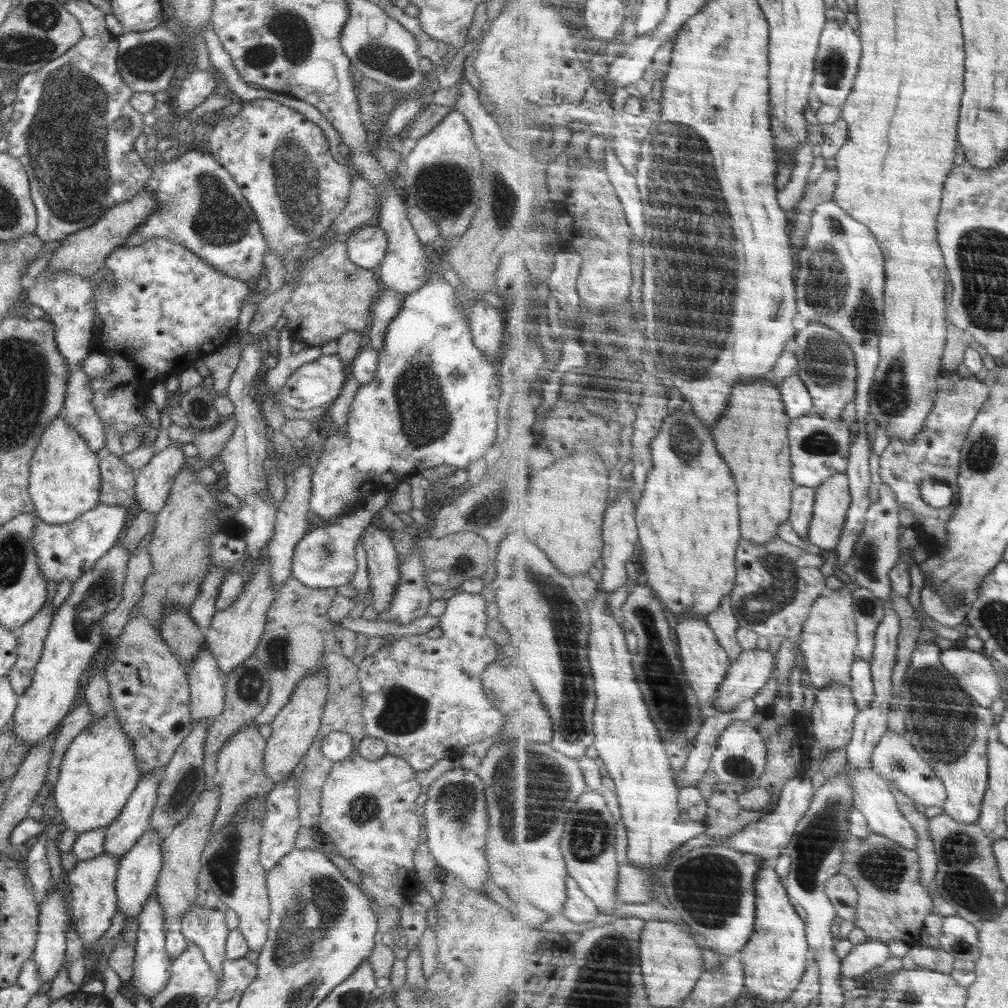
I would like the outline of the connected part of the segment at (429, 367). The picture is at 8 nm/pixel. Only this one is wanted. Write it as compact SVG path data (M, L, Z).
M434 273L427 278L427 281L418 290L410 291L402 301L401 312L399 312L392 322L388 325L388 331L384 334L384 347L378 352L378 367L376 375L372 382L368 382L366 386L360 386L355 393L354 401L348 412L347 423L348 428L346 437L342 437L338 433L338 429L334 428L333 435L330 435L323 444L322 451L316 457L313 467L313 476L311 481L311 497L309 500L310 514L313 523L319 525L336 524L336 520L344 515L350 514L358 510L364 505L366 498L379 490L385 490L384 484L381 482L382 474L391 472L395 474L398 483L404 483L406 478L416 476L426 469L433 469L442 464L452 466L454 469L467 469L469 464L480 460L481 458L490 459L489 453L494 446L494 440L498 439L498 416L502 416L502 410L505 406L501 402L501 388L498 385L498 369L497 365L488 362L488 359L474 346L469 326L467 325L467 317L463 312L463 308L459 305L456 289L449 282L443 279L442 275Z

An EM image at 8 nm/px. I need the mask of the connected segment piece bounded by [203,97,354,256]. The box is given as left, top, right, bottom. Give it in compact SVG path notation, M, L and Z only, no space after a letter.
M261 98L253 101L245 101L242 103L242 110L233 117L220 117L218 122L213 125L214 131L212 132L209 140L205 140L203 147L212 155L212 158L218 164L221 164L237 182L237 185L241 188L241 193L248 201L250 208L256 215L258 224L261 226L262 234L265 236L267 243L269 244L270 252L274 254L280 254L283 256L284 252L295 244L305 244L308 247L310 242L318 240L318 238L325 238L330 234L329 228L332 221L336 220L336 217L341 214L342 209L346 206L351 187L351 180L353 179L354 171L346 164L338 164L334 160L332 153L329 151L328 140L324 137L324 134L320 127L316 123L310 121L306 116L296 112L296 110L270 98Z

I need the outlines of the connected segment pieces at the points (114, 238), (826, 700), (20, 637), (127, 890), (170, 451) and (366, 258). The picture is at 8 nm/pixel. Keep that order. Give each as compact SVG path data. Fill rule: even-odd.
M143 188L126 202L111 206L92 226L69 234L61 241L48 260L45 271L54 274L56 271L72 271L74 274L89 278L100 271L105 264L106 257L117 247L122 246L131 232L143 223L143 220L157 209L157 198L149 188Z
M834 681L829 687L817 689L817 703L812 712L814 739L829 752L844 748L852 742L854 724L856 724L858 714L860 714L860 708L853 693L853 687L846 686L840 681Z
M44 603L42 608L24 626L16 630L17 659L7 674L11 687L18 695L32 684L35 666L44 650L44 641L51 626L53 608Z
M152 828L146 830L140 840L116 862L117 878L115 882L117 908L124 912L125 924L127 918L136 918L144 903L148 902L157 888L158 876L162 869L162 850L160 844L163 838Z
M175 444L154 454L136 471L135 498L143 511L157 514L166 504L174 480L187 461L182 448Z
M369 223L349 233L348 258L358 266L373 271L383 261L388 246L385 230L377 223Z

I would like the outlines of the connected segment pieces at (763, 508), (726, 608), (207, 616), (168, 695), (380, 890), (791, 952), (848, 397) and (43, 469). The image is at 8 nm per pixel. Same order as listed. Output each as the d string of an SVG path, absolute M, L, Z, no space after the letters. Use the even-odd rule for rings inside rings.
M770 378L750 380L738 384L734 388L734 398L726 408L726 414L714 426L714 436L718 438L718 446L722 446L722 454L730 466L734 466L734 474L738 474L738 484L742 486L742 532L744 539L759 545L768 544L774 537L779 537L782 523L790 520L792 514L792 492L794 492L794 463L791 450L790 425L793 420L786 414L786 406L782 400L782 390Z
M731 595L725 596L722 606L708 617L708 621L712 630L719 636L722 646L728 650L730 658L734 658L733 662L736 662L745 648L740 644L738 638L738 632L742 625L734 612Z
M212 565L201 582L198 596L188 610L192 622L204 631L210 626L212 618L216 615L217 610L214 604L223 581L223 576L225 576L225 568Z
M142 616L129 618L127 626L123 628L123 633L119 637L118 647L116 651L113 651L112 656L114 661L112 663L108 661L102 667L111 692L112 713L117 716L123 731L133 742L135 759L141 776L150 771L161 771L162 767L170 762L174 751L191 731L193 724L189 709L191 694L187 673L161 634Z
M356 751L352 752L348 758L334 762L328 778L322 787L320 801L321 812L316 828L320 830L320 832L324 833L324 838L329 838L331 840L334 846L336 846L340 856L348 860L349 863L358 870L362 881L359 884L356 884L356 886L358 886L358 888L366 894L366 897L369 900L376 900L381 907L397 906L399 908L404 903L412 903L414 902L414 897L423 890L420 882L418 882L413 862L416 848L420 842L420 830L424 827L422 816L418 816L415 812L418 806L415 803L416 798L418 798L418 795L422 791L424 791L424 789L419 784L419 780L416 778L415 770L409 765L409 762L406 759L386 753L382 758L370 761L362 758L362 755L359 755Z
M766 863L761 873L758 880L756 930L740 956L746 967L748 990L768 1004L784 1004L793 996L794 991L798 990L809 968L806 966L808 952L811 950L807 935L808 922L804 922L798 910L794 908L788 896L789 890L778 874L776 863Z
M810 322L800 328L795 338L798 344L799 375L808 385L815 399L813 414L822 415L831 420L841 420L842 412L848 403L857 400L858 362L854 348L842 334L820 322Z
M58 416L43 430L29 462L28 491L35 506L33 513L48 524L72 522L99 503L100 486L97 454L70 423Z

